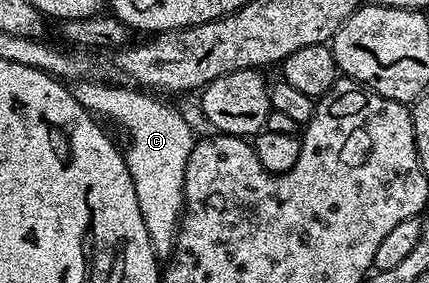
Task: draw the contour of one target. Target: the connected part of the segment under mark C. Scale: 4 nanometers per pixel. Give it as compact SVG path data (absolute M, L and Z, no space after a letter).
M79 81L71 87L73 97L77 97L77 101L85 110L96 113L104 120L112 119L127 134L127 147L125 143L127 168L133 177L133 189L137 193L137 205L141 208L141 217L145 217L145 229L149 229L149 241L153 245L156 256L170 256L175 246L175 233L179 216L183 213L185 165L189 161L189 153L195 148L196 132L191 132L191 127L187 124L186 117L177 108L170 107L167 103L162 103L159 100L162 98L156 97L146 90L136 89L131 85L114 87L111 83L87 82Z

